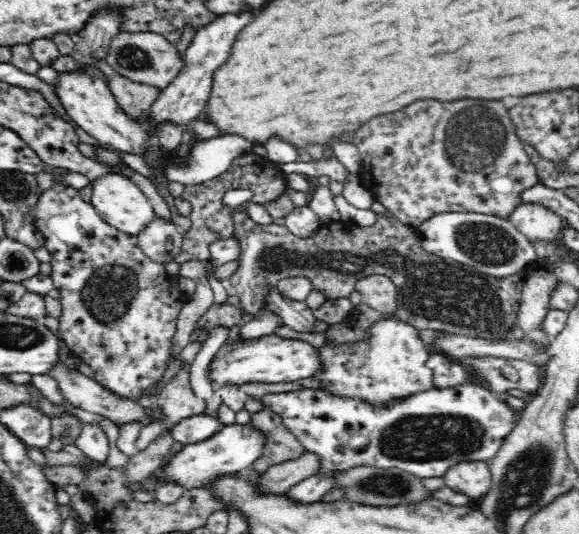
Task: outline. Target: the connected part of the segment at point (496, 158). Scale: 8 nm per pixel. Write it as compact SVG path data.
M418 101L402 111L380 115L362 125L352 134L351 142L358 147L362 159L361 186L395 219L415 230L424 221L446 212L473 211L508 220L516 207L523 204L524 191L539 183L536 165L524 149L514 120L503 102Z

